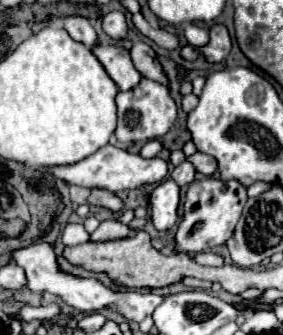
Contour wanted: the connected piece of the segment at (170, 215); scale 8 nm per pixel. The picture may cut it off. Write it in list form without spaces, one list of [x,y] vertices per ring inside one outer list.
[[[167,178],[157,184],[149,198],[149,216],[157,230],[167,230],[177,222],[177,204],[179,204],[179,186]]]

